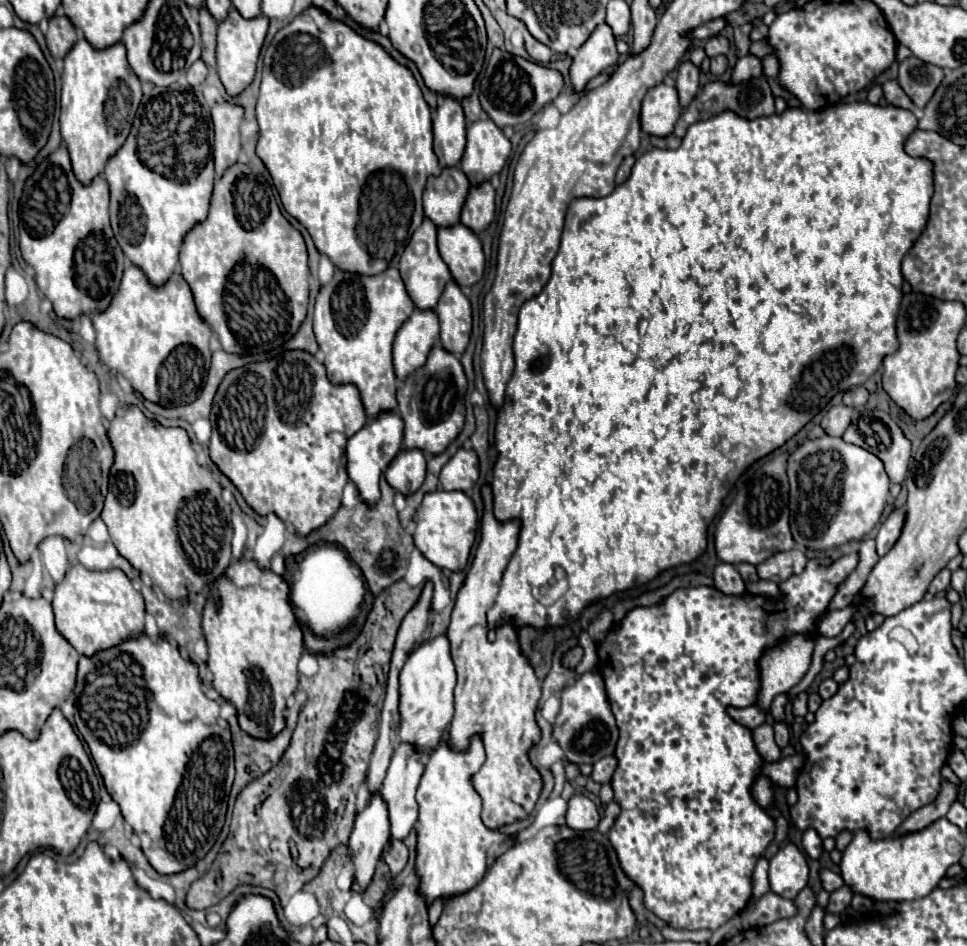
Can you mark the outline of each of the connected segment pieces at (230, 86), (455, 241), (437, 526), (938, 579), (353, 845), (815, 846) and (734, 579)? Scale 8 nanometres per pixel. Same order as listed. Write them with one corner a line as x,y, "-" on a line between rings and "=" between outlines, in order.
231,8
227,18
217,24
217,72
219,72
223,86
227,88
227,92
231,96
237,96
251,84
251,80
255,76
255,64
259,58
259,50
263,46
265,34
267,34
267,24
269,24
267,16
259,14
251,20
247,20
243,16
239,16
239,12
235,8
=
461,222
451,228
437,228
439,254
451,270
459,286
473,286
485,270
485,256
481,242
471,228
=
459,490
427,492
421,506
417,508
415,522
417,522
417,530
413,534
415,546
425,554
427,560
431,560
439,568
447,568
453,572
459,572
467,566
469,552
479,528
479,516
473,500
465,492
=
943,568
931,582
929,586
929,592
931,594
943,594
947,588
949,588
949,582
951,582
951,570
949,568
=
381,792
369,796
365,808
357,814
349,838
349,848
355,858
355,882
363,892
375,872
385,844
389,842
389,812
=
807,828
807,830
803,832
801,844
803,844
803,850
805,850
805,854
807,854
809,858
817,860
817,858
821,856
821,852
823,852
823,844
821,844
821,842
823,842
823,840
821,840
821,836
815,832
815,828
=
719,562
713,570
713,580
715,580
715,588
719,588
725,594
745,594
747,592
743,578
739,576
733,564

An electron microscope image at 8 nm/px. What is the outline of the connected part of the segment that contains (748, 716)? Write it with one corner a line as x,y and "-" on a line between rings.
749,706
749,708
743,708
743,710
733,708
731,716
733,716
733,720
737,720
739,724
743,724
751,730
767,720
767,712
763,712
759,706

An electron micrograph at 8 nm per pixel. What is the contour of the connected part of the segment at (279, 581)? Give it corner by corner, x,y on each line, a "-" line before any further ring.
253,558
233,560
207,594
203,632
209,648
207,666
213,672
213,688
235,704
241,728
257,738
279,734
285,728
281,710
297,688
297,662
303,652
303,634
289,602
285,578
259,568

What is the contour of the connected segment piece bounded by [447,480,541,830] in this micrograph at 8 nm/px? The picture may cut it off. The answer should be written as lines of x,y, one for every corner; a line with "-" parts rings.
489,480
483,484
481,496
481,542
475,550
473,564
457,592
451,624
447,630
453,662
457,668
455,716
451,720
449,736
457,750
465,750
473,734
479,732
483,736
487,760
473,776
473,786
483,798
483,824
491,830
497,830
505,824
529,816
541,792
541,776
527,758
527,750
539,742
541,736
535,722
535,710
541,698
541,682
537,680
529,658
521,650
513,620
495,628
493,642
487,638
487,610
491,610
495,604
503,570
517,548
521,522
515,518
501,522
493,516
493,494

